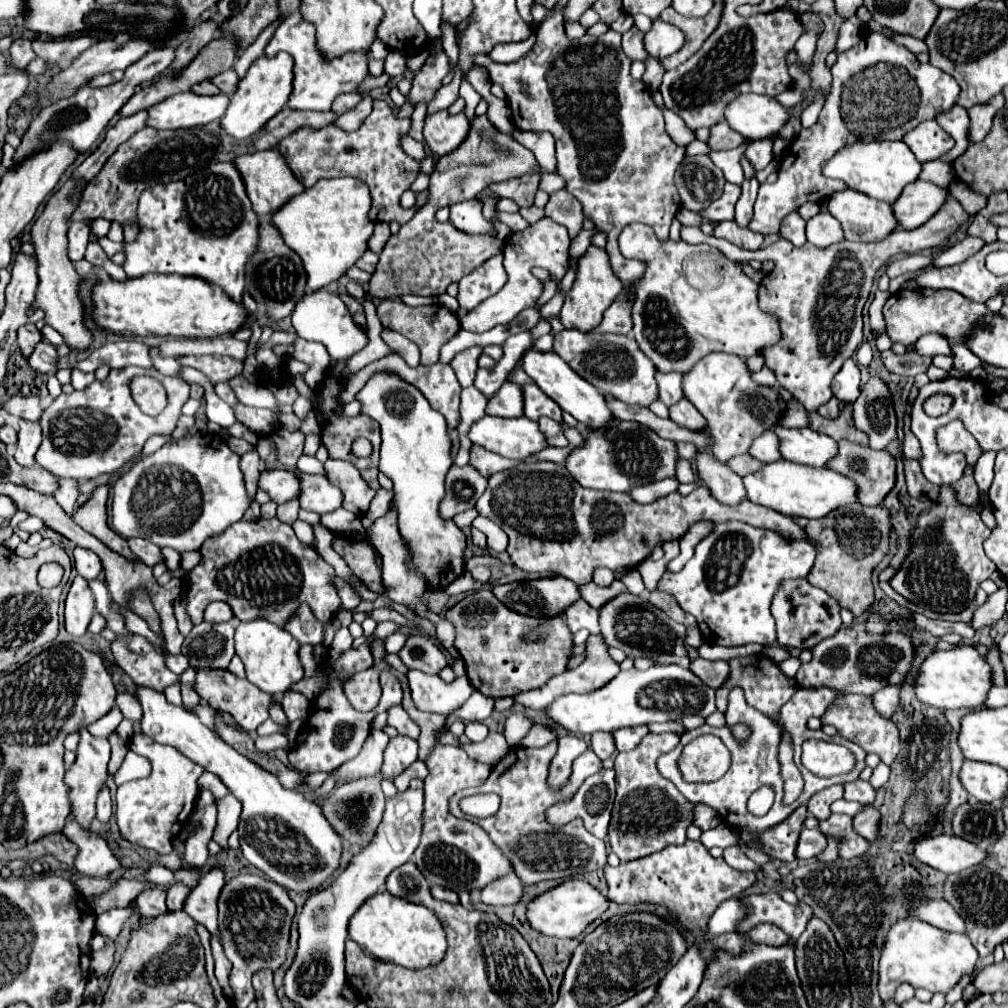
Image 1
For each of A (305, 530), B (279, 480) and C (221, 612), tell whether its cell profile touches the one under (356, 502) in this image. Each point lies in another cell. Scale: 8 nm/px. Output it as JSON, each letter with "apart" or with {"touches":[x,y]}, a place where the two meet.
{"A":"apart","B":"apart","C":"apart"}

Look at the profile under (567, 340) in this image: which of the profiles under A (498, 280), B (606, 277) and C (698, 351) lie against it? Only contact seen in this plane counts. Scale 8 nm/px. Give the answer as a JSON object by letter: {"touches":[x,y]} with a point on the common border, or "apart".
{"A":"apart","B":{"touches":[578,330]},"C":{"touches":[642,352]}}

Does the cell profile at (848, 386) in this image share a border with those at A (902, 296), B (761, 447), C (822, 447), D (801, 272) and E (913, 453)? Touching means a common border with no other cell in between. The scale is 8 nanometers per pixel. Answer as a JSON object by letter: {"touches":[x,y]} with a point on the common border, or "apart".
{"A":"apart","B":"apart","C":"apart","D":{"touches":[836,373]},"E":"apart"}

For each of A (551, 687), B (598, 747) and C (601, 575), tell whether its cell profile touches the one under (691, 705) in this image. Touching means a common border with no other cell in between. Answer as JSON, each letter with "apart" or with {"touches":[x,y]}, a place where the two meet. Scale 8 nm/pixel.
{"A":{"touches":[584,692]},"B":{"touches":[599,731]},"C":"apart"}

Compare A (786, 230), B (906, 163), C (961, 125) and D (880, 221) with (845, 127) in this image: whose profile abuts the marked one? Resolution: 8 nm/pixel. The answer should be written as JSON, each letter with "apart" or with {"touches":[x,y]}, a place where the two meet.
{"A":{"touches":[782,220]},"B":{"touches":[846,145]},"C":{"touches":[944,110]},"D":{"touches":[833,193]}}

